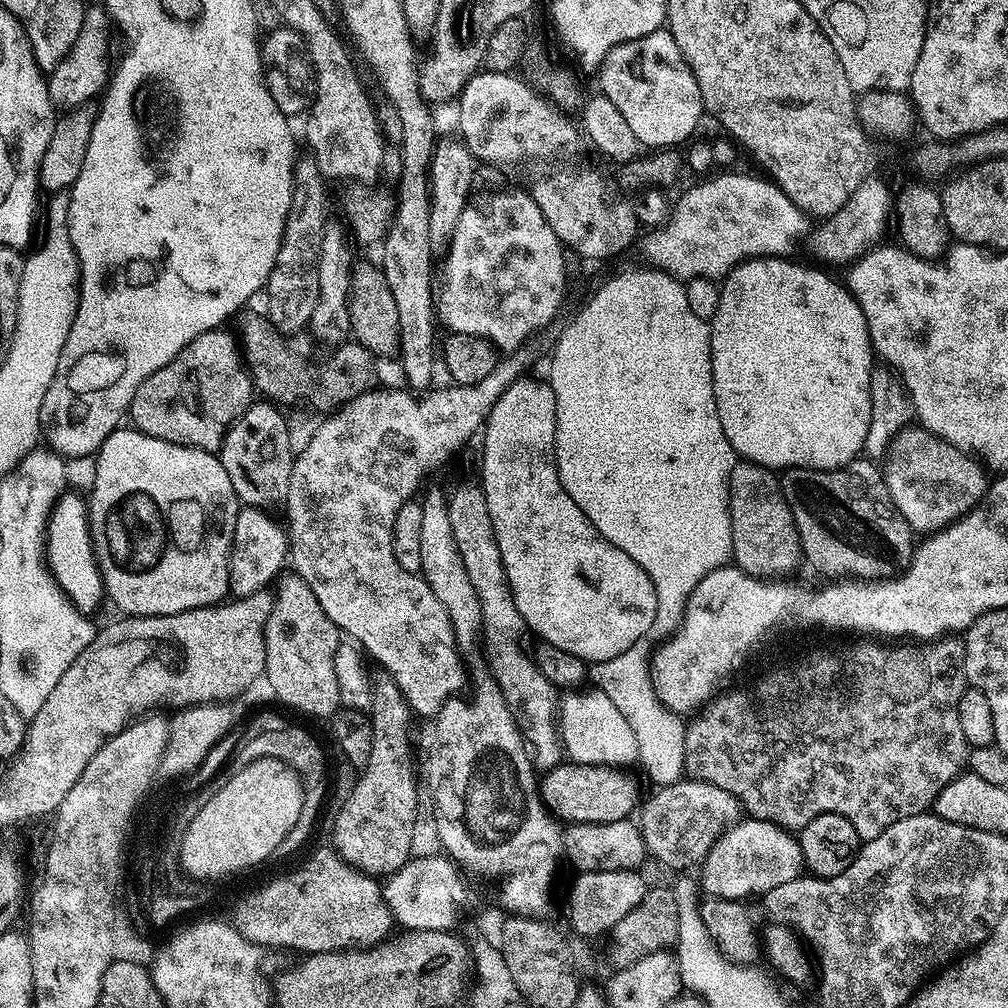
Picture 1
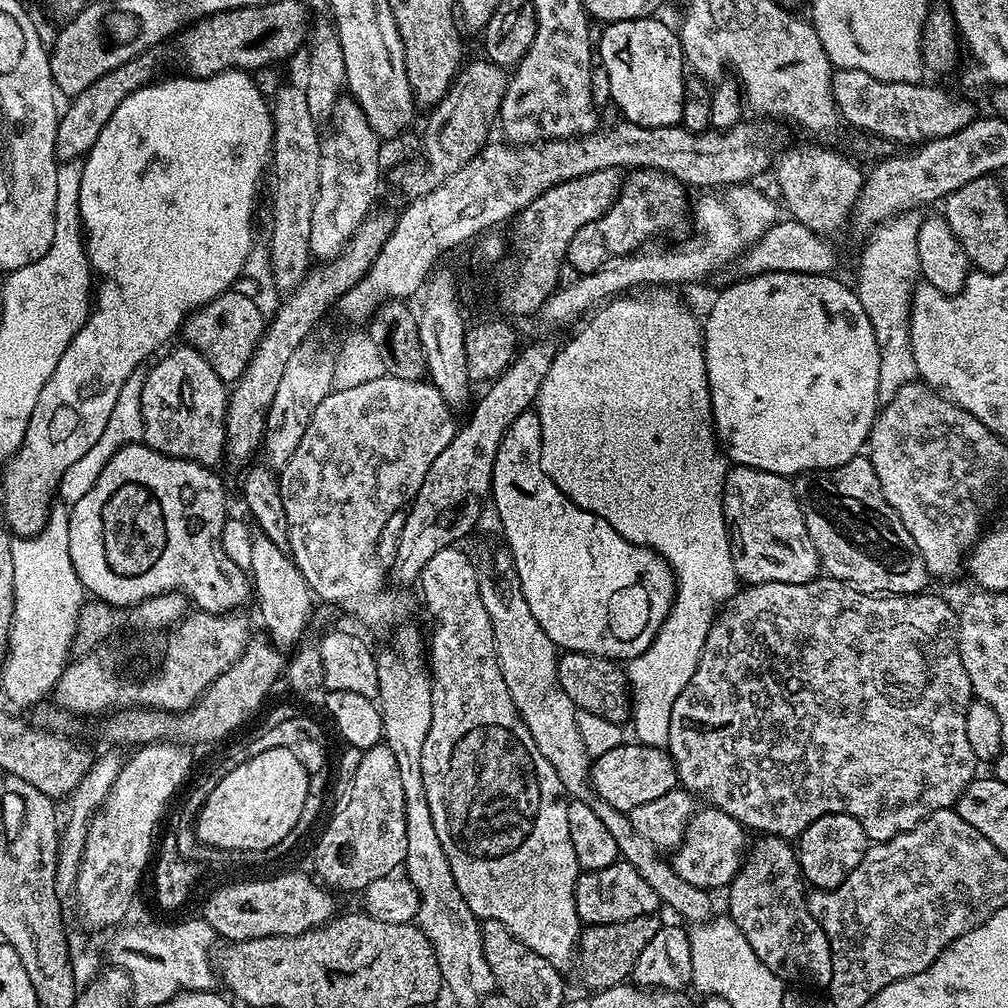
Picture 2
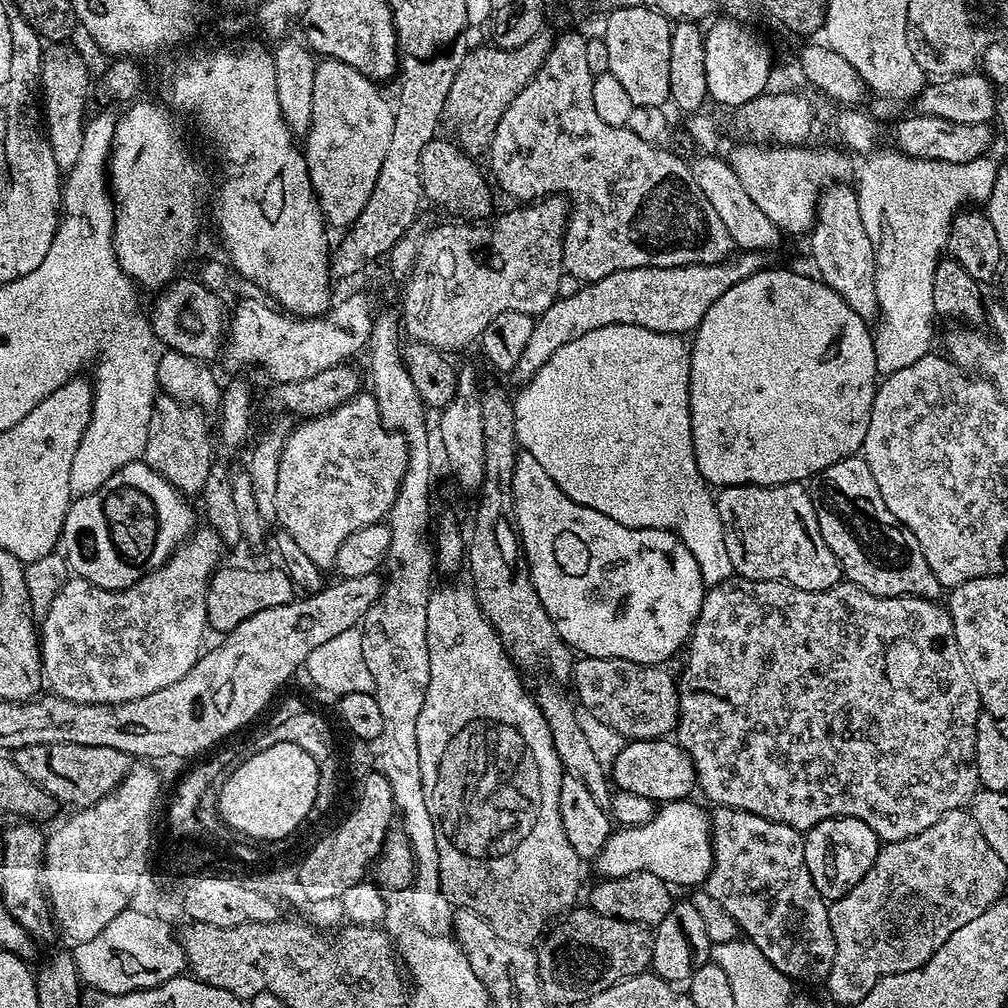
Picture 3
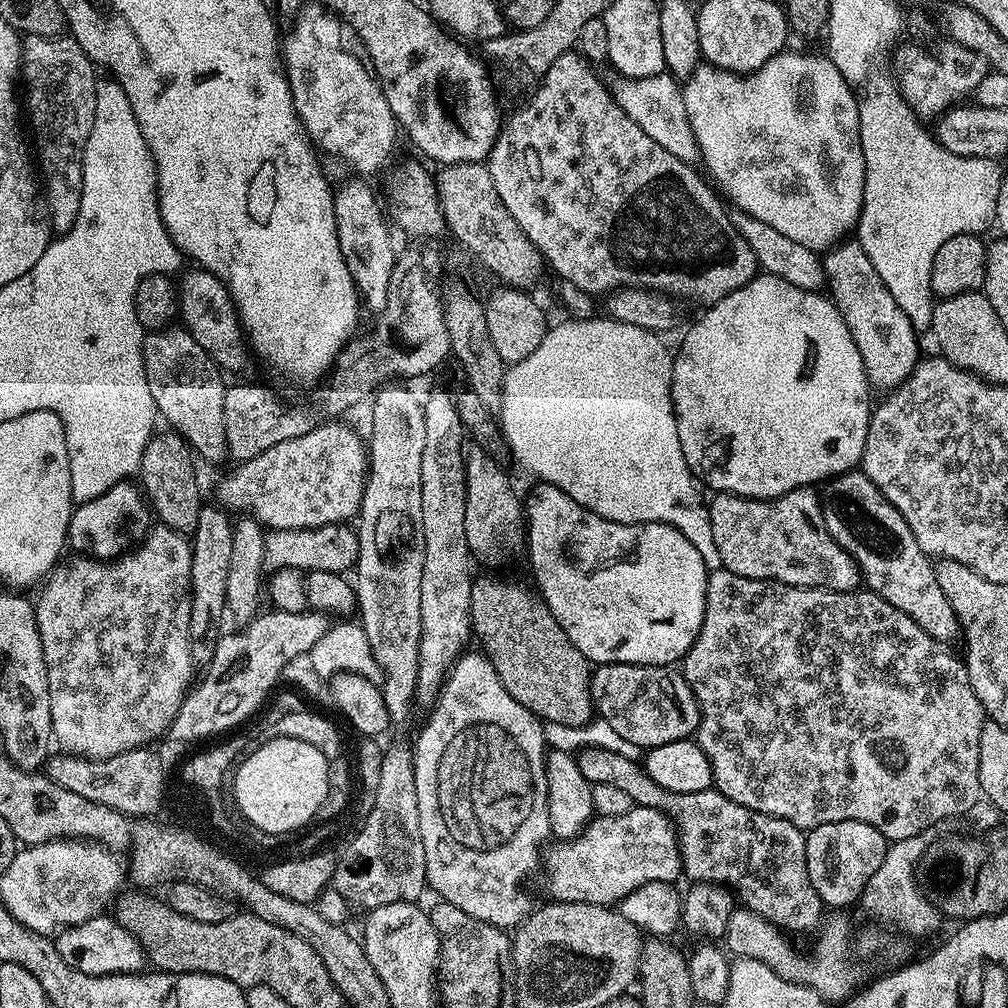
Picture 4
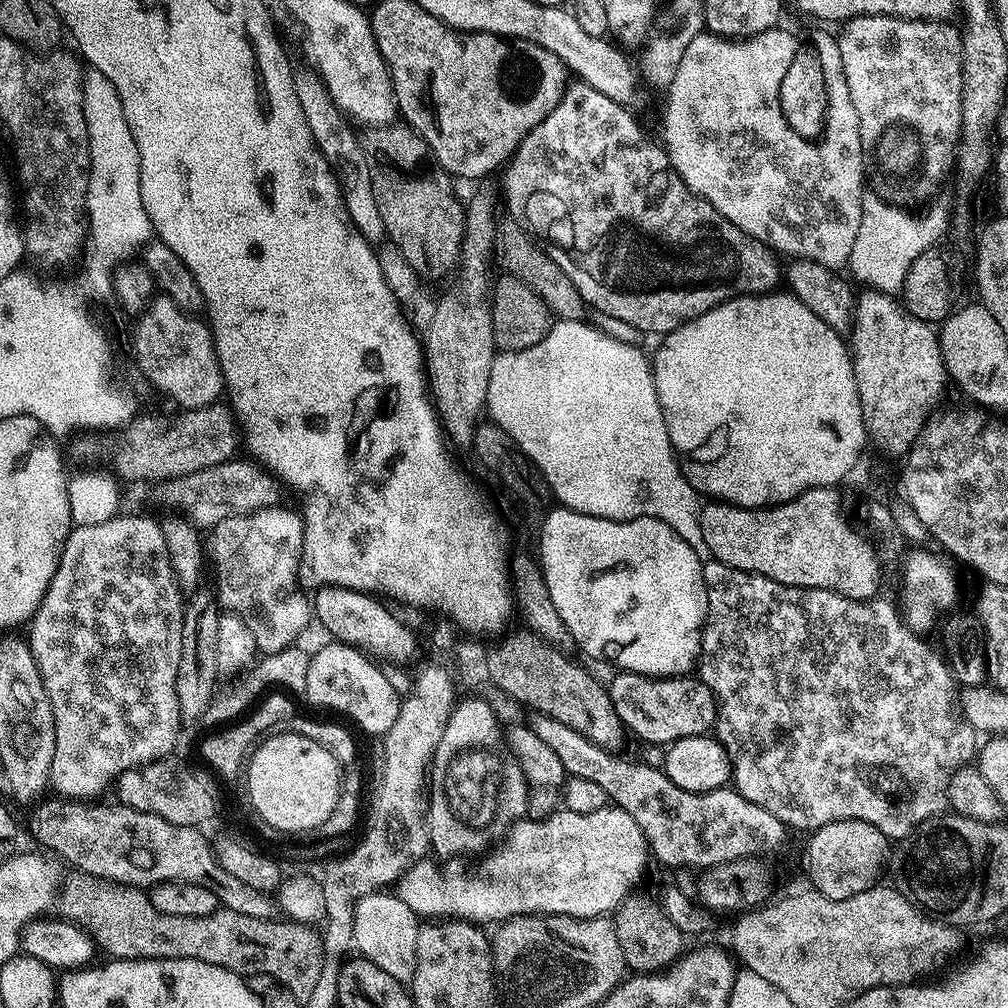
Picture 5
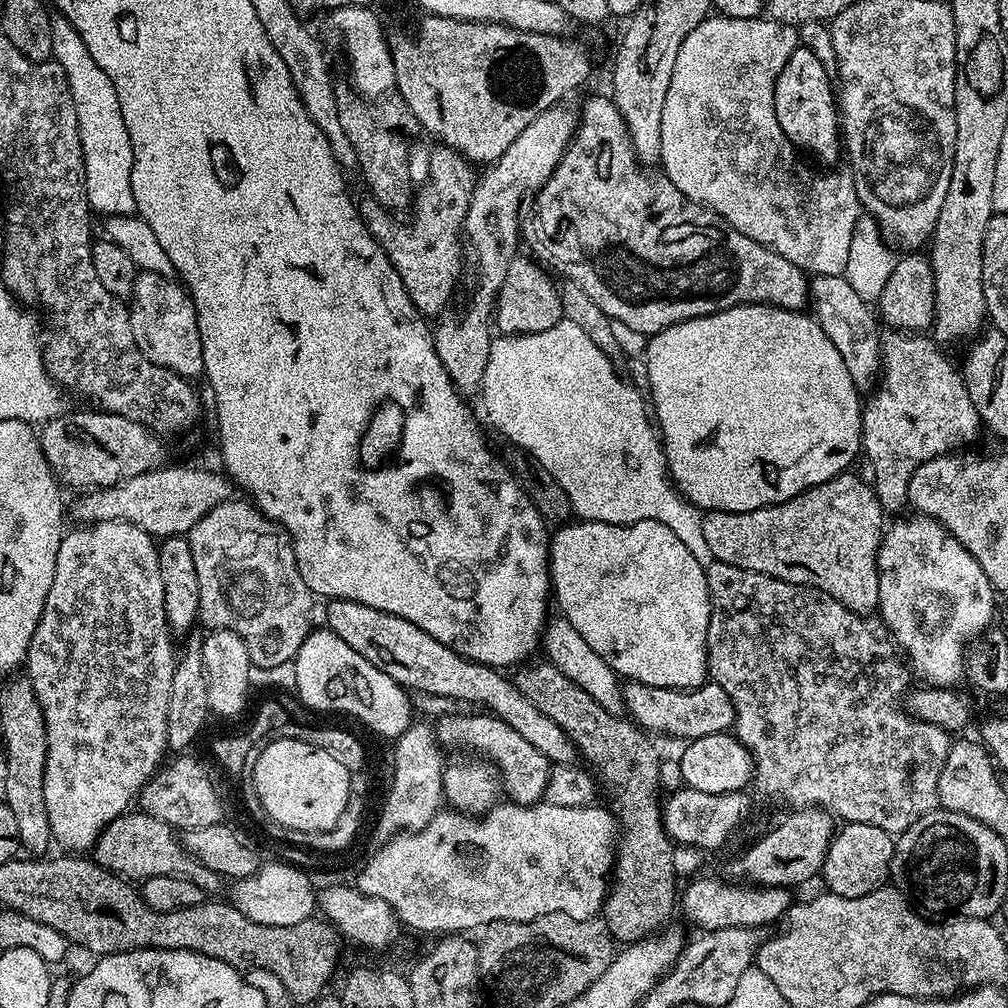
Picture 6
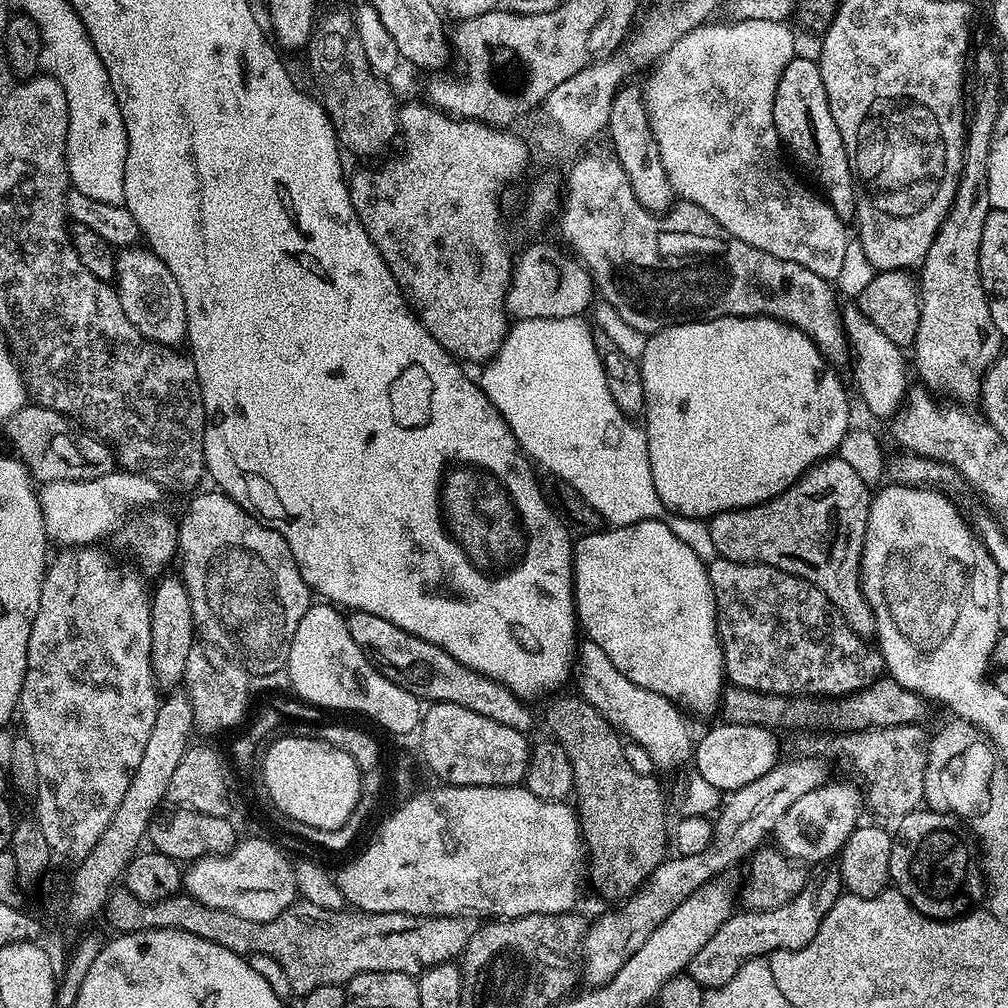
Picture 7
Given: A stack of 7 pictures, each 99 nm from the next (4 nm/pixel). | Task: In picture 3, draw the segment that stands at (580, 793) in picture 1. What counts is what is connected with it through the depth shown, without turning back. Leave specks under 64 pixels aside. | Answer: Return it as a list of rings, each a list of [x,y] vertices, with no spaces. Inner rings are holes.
[[[672,738],[629,740],[610,766],[610,780],[619,790],[638,794],[655,802],[687,800],[697,787],[696,767],[685,748]]]

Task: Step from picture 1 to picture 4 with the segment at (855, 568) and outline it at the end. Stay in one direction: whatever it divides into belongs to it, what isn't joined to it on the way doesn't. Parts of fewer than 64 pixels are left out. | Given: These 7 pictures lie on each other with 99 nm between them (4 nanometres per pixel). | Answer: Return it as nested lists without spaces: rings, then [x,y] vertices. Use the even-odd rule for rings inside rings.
[[[863,470],[843,472],[823,485],[822,507],[828,529],[838,542],[854,558],[867,591],[882,597],[890,606],[902,610],[926,630],[939,644],[952,646],[961,639],[960,623],[938,586],[933,561],[918,546],[906,518],[870,482]]]

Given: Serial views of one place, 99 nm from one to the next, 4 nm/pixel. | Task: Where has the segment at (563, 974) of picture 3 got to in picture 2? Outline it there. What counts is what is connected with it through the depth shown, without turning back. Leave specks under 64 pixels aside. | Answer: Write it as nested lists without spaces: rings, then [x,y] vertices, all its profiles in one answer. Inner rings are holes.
[[[655,915],[630,918],[626,922],[613,924],[590,924],[580,933],[578,943],[578,965],[584,975],[584,984],[588,990],[612,988],[623,984],[631,977],[634,962],[638,962],[638,954],[646,950],[646,942],[658,934],[662,927]]]

